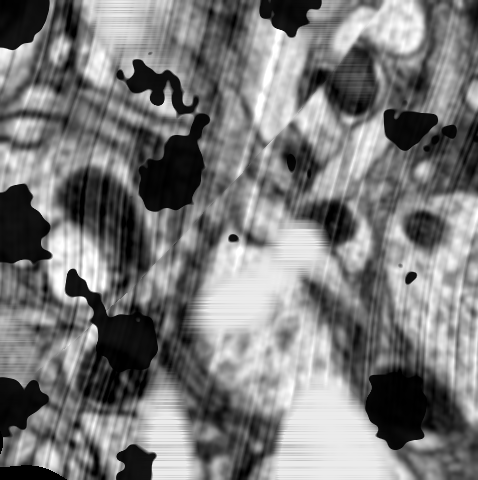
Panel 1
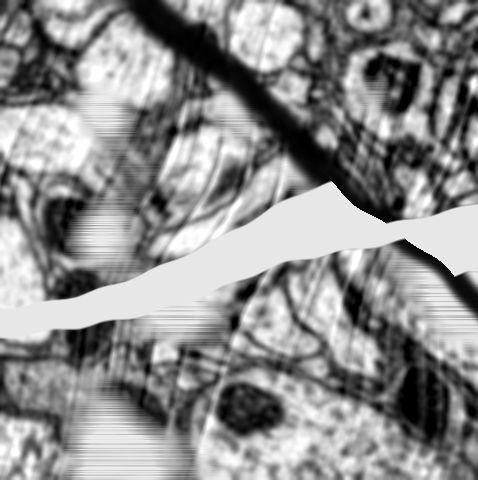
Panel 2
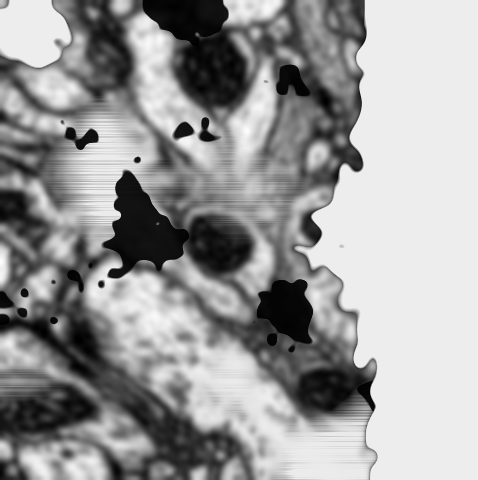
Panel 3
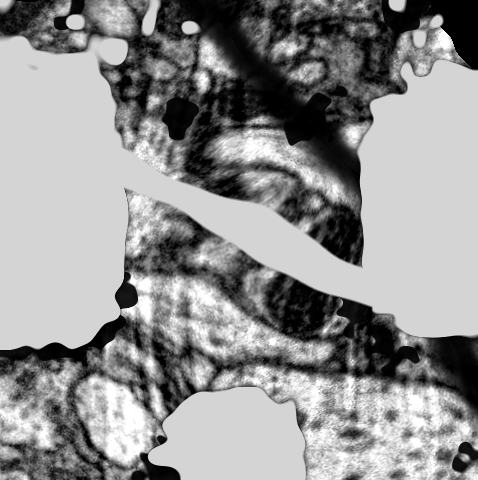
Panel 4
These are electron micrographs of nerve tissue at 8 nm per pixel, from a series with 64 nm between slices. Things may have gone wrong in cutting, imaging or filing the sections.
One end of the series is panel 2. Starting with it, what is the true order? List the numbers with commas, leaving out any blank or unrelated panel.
2, 1, 3, 4

